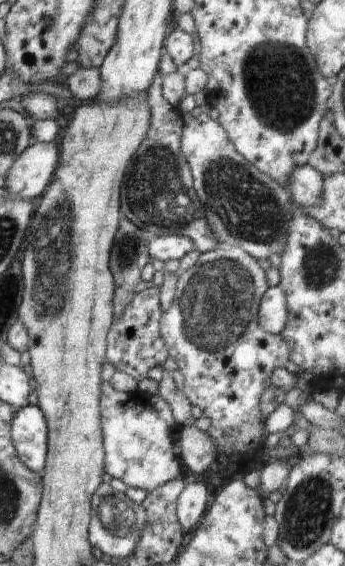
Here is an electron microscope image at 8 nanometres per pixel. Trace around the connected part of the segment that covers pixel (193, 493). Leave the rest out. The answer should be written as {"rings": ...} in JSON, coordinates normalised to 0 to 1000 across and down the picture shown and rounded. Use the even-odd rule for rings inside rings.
{"rings":[[[568,848],[539,853],[510,885],[510,912],[528,938],[548,945],[574,928],[577,917],[597,905],[614,866]]]}

